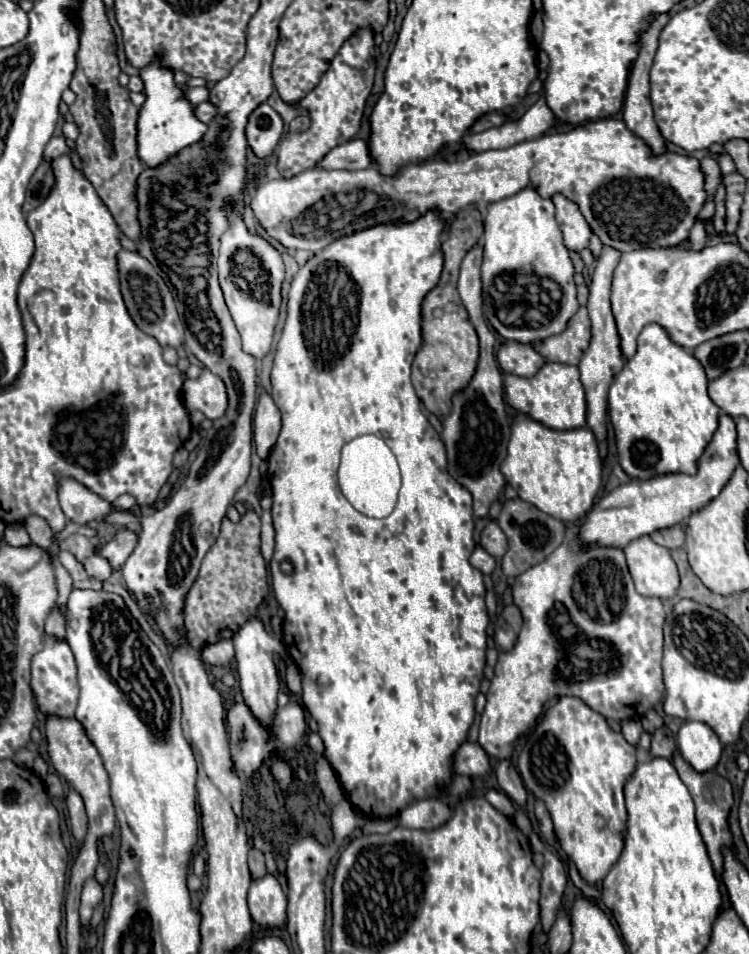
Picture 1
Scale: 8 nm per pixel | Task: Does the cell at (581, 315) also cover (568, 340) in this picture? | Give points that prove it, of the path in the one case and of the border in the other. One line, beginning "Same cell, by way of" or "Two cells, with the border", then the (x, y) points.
Same cell, by way of (569, 334)

